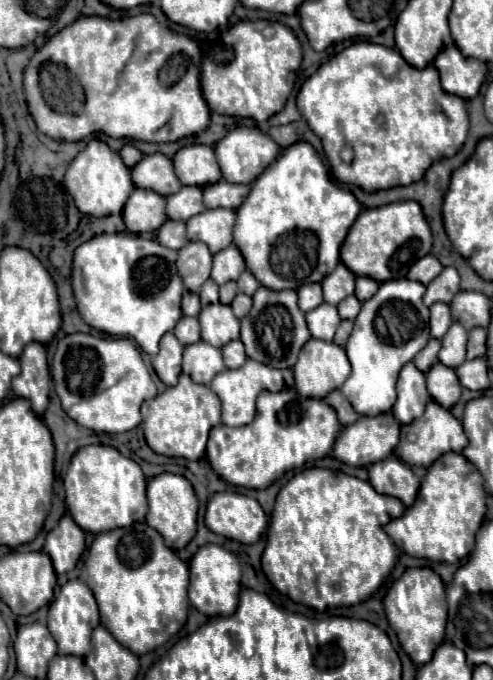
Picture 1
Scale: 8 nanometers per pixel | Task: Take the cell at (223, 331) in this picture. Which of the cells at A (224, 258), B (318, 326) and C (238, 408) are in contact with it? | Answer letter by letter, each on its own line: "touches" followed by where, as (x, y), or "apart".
A: apart
B: apart
C: apart

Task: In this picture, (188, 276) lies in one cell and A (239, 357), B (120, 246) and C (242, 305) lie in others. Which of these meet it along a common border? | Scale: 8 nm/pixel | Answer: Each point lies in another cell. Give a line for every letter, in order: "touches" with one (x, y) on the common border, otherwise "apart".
A: apart
B: touches (178, 272)
C: apart

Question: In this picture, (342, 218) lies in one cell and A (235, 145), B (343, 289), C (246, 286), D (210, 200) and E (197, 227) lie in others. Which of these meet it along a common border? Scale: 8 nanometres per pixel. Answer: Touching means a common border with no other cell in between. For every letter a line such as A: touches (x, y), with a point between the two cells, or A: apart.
A: touches (268, 166)
B: touches (330, 272)
C: touches (254, 276)
D: touches (244, 198)
E: touches (233, 225)

